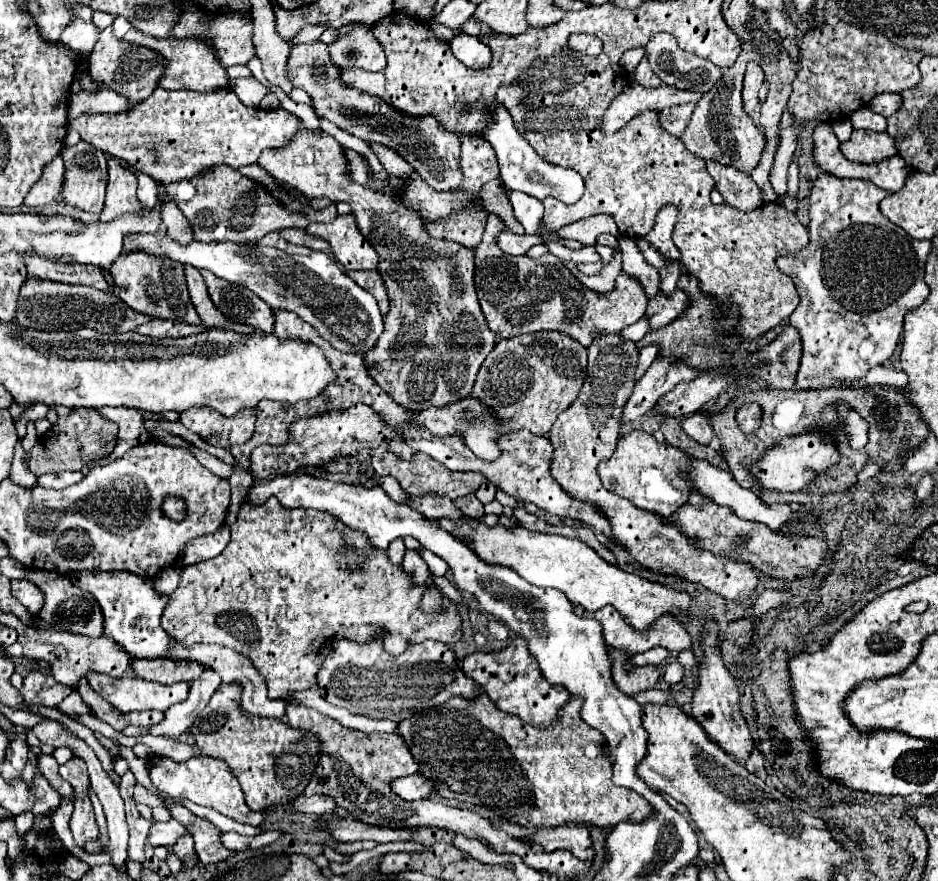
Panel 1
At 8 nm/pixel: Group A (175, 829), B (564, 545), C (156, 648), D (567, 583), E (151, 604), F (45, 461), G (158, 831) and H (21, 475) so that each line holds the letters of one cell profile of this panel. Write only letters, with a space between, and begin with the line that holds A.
A G
B D
C E
F
H

